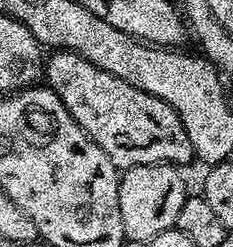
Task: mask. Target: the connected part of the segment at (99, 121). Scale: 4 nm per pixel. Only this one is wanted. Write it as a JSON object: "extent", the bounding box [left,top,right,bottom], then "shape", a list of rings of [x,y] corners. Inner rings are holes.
{"extent":[46,50,193,172],"shape":[[[72,50],[53,53],[46,62],[46,85],[66,104],[70,116],[87,132],[110,156],[116,169],[123,172],[132,166],[149,166],[167,162],[169,166],[184,168],[188,161],[193,161],[190,136],[178,120],[178,112],[162,100],[126,84],[110,72],[102,72],[90,60],[78,56]],[[48,78],[48,79],[47,79]]]}

